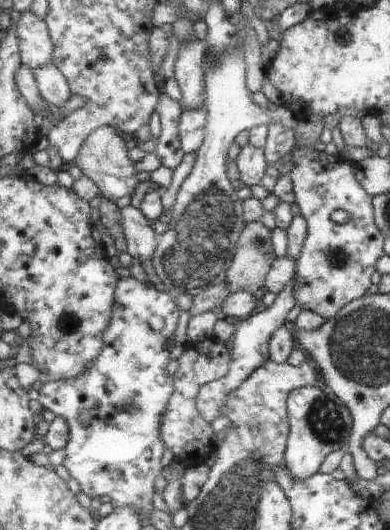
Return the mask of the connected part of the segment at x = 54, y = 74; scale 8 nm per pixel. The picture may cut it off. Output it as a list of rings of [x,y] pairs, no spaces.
[[[49,63],[45,67],[39,67],[34,74],[39,83],[41,95],[52,105],[56,105],[59,109],[65,109],[73,91],[71,91],[71,85],[63,71],[55,63]]]

